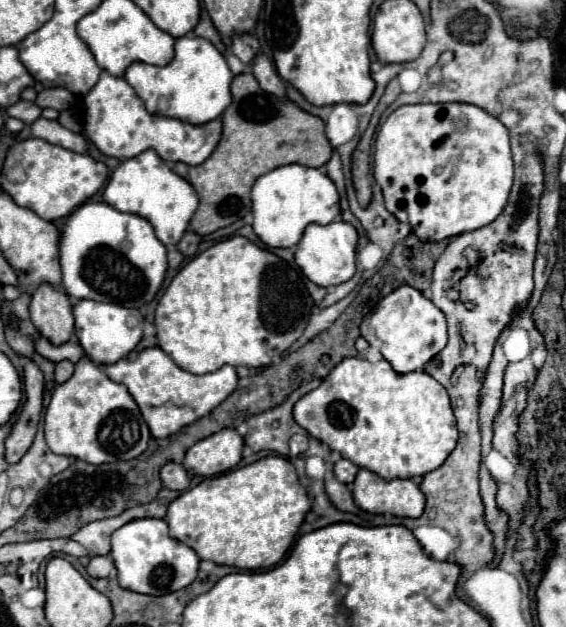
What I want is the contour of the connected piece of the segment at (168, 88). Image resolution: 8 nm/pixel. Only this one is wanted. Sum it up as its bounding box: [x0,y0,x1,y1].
[125,34,233,124]

